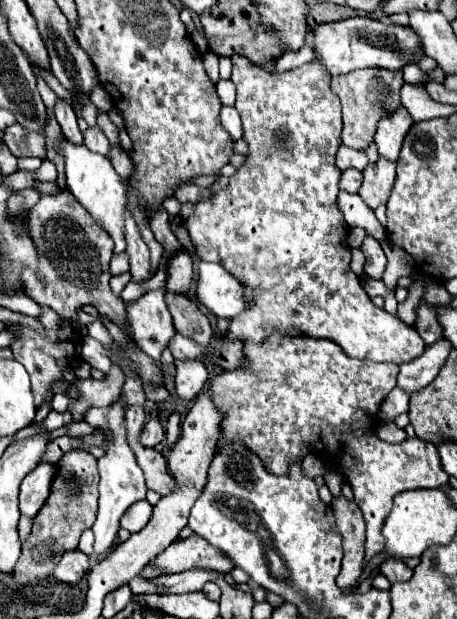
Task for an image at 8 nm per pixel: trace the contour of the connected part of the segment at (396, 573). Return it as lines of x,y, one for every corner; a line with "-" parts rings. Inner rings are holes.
387,559
381,563
381,573
389,579
389,583
405,583
411,579
413,571
403,563
403,561
395,561
395,559

